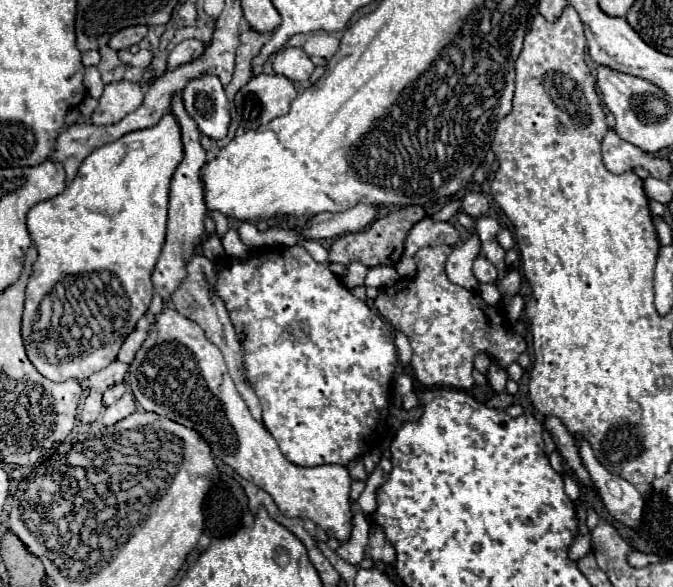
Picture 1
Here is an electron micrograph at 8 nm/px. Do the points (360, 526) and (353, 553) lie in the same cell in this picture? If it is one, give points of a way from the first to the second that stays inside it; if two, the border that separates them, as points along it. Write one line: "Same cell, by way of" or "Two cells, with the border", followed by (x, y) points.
Same cell, by way of (360, 539)

